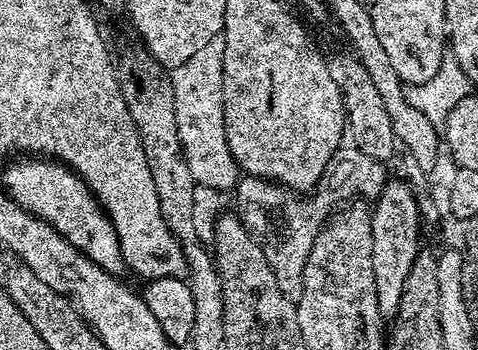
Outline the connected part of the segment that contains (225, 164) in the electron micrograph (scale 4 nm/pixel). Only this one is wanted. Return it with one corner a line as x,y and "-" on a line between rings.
223,34
214,36
193,57
170,71
174,87
175,123
183,155
197,185
231,190
240,177
240,168
230,153
225,131
225,89
222,59
225,58

